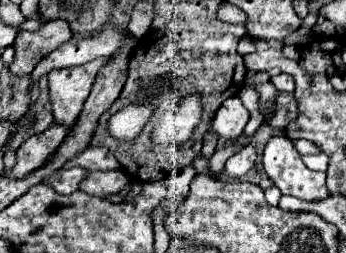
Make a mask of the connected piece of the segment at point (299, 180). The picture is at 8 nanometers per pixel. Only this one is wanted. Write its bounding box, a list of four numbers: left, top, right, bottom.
[264,136,328,200]

